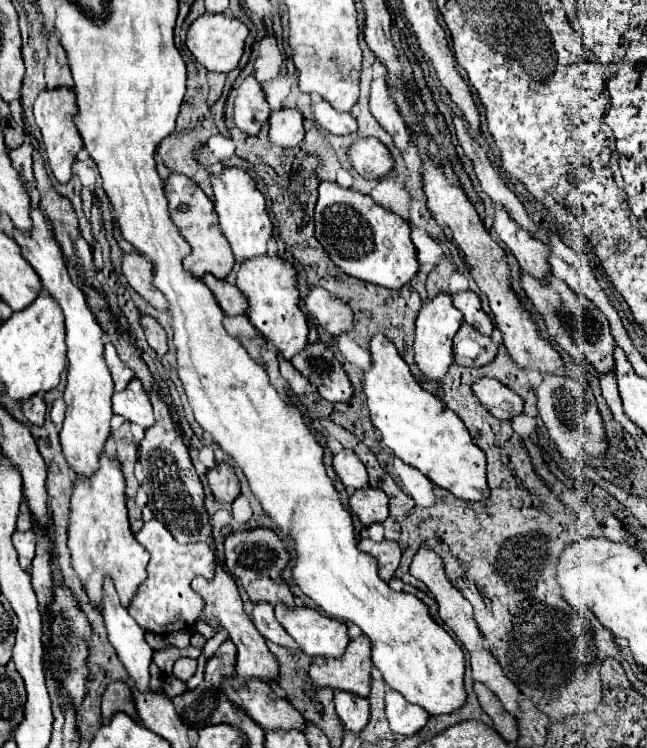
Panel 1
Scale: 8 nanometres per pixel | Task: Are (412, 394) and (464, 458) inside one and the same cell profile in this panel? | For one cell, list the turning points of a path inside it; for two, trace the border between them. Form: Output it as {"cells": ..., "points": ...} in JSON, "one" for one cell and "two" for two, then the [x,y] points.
{"cells":"one","points":[[437,440]]}

